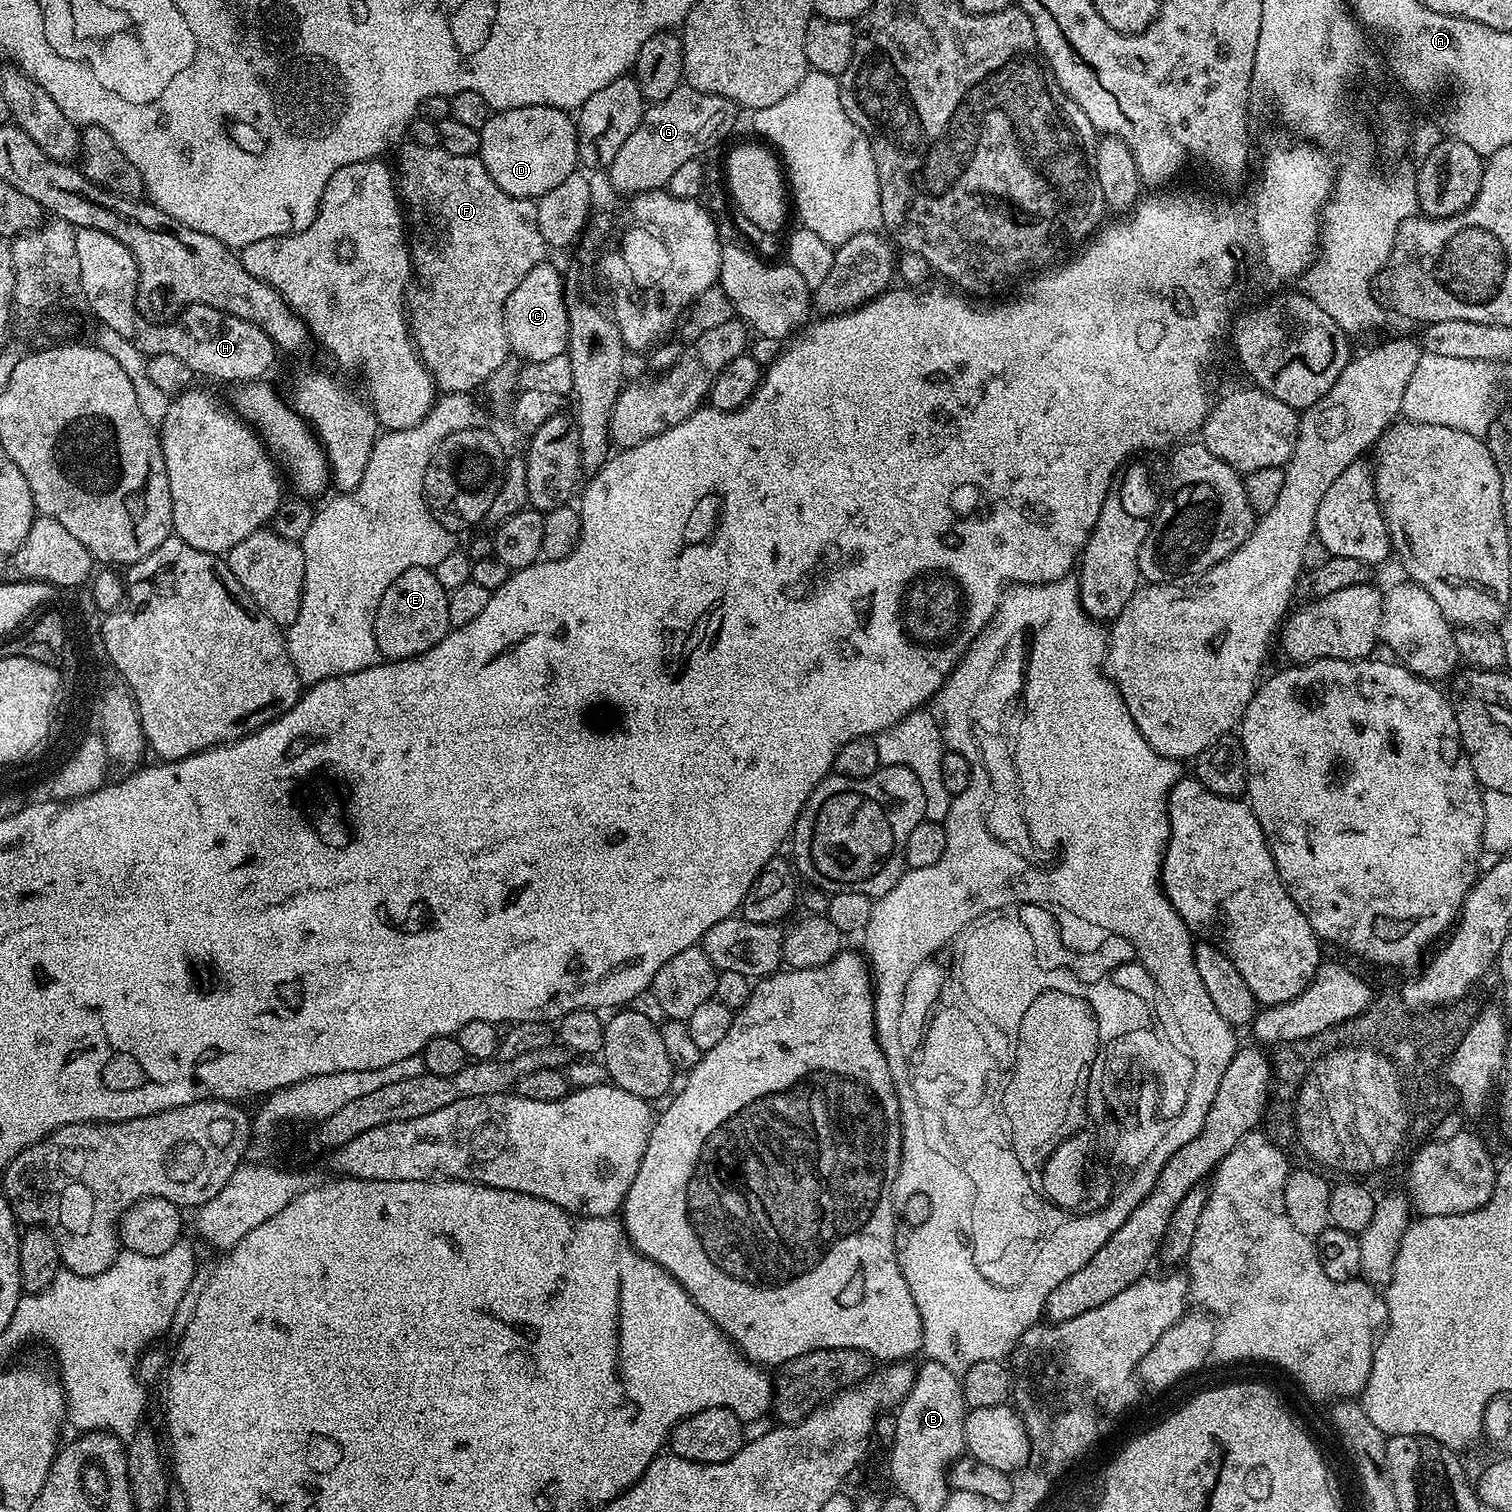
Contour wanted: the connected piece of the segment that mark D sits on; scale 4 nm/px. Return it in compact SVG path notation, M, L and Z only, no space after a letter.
M535 104L505 112L493 111L479 130L480 160L490 178L514 198L536 200L577 171L576 121L563 108Z

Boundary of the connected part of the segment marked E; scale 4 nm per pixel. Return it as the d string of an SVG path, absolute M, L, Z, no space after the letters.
M408 568L382 594L376 615L376 645L385 661L409 660L433 648L450 629L448 593L431 568Z

